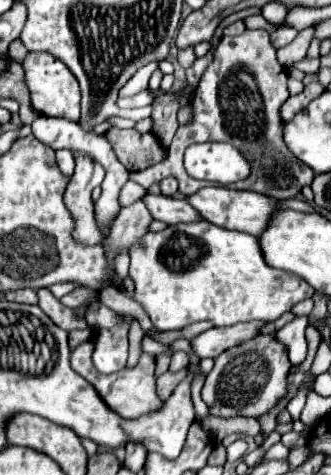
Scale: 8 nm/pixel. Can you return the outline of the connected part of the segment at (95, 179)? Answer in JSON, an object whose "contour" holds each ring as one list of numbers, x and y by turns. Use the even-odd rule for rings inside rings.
{"contour":[[74,152,74,162,76,162,74,176,64,194,66,206,76,218,74,238,84,244,98,244,102,242,102,236,94,220,92,190,102,184,104,168,84,152]]}

